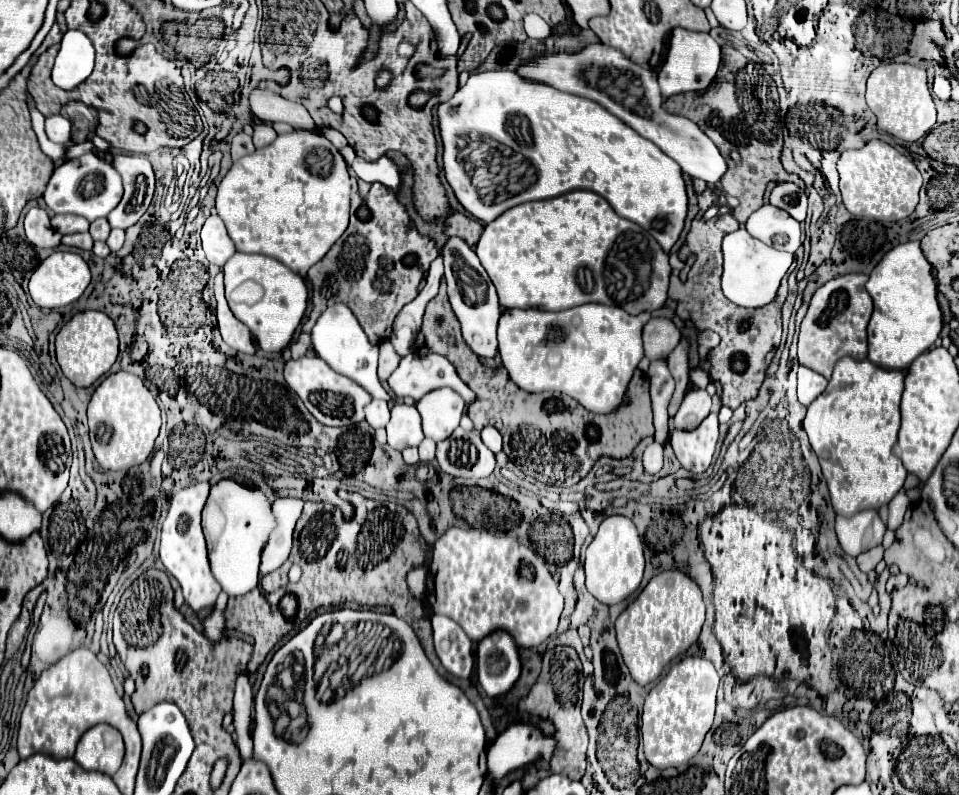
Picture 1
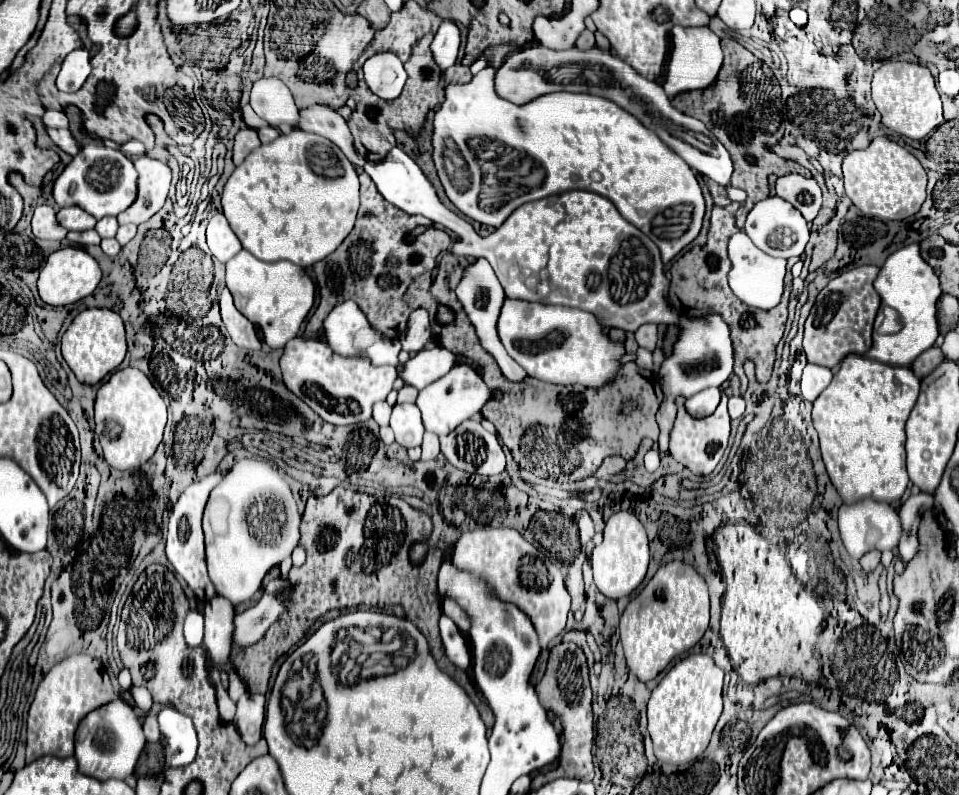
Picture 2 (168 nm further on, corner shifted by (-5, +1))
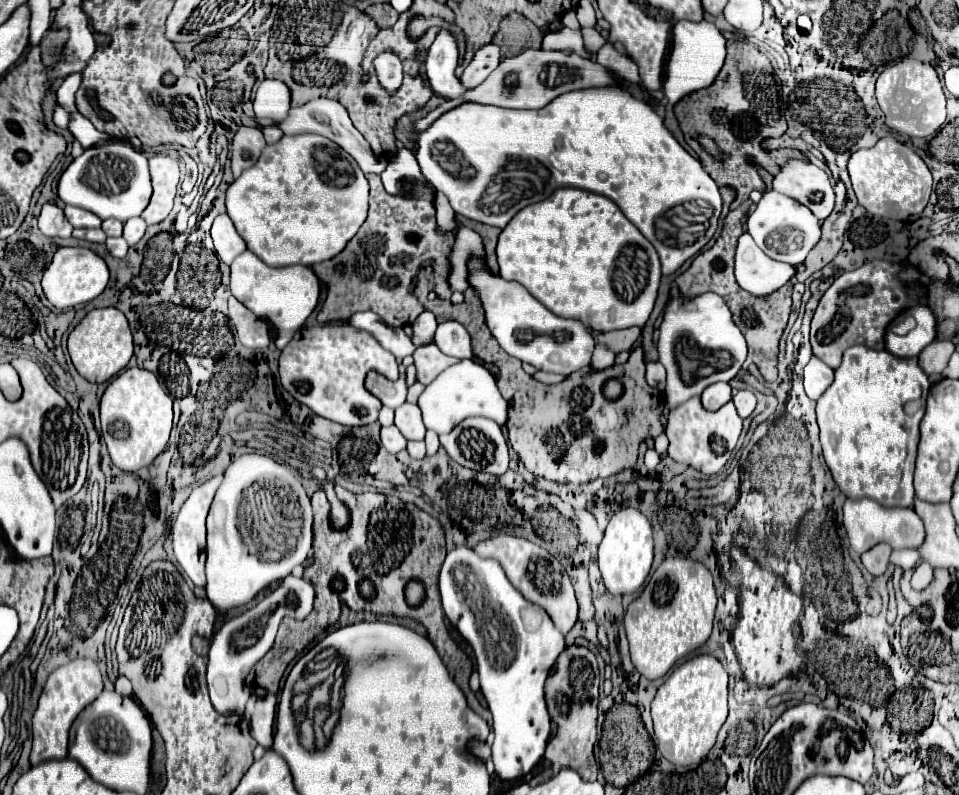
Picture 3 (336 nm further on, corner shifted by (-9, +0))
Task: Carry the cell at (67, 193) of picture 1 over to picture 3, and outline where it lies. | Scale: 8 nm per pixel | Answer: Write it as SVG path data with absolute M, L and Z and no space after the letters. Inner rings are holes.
M108 141L104 145L90 147L62 173L58 183L58 197L66 205L76 205L92 211L100 219L114 217L124 223L132 217L138 217L152 197L148 159L144 153L136 151L124 141Z

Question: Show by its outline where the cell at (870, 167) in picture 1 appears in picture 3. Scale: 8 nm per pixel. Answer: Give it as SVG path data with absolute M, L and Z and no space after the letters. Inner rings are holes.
M884 137L874 147L858 149L856 153L852 153L848 171L858 203L868 213L878 217L906 219L910 215L920 215L932 191L932 175L926 163L910 147L898 143L892 137Z

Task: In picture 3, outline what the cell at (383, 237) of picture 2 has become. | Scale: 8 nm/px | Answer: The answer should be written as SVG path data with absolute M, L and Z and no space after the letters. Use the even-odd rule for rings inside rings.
M370 173L366 177L370 183L368 219L338 257L312 265L318 279L330 289L322 311L318 313L318 321L346 321L356 311L374 311L388 325L404 327L414 323L424 311L422 303L412 293L412 281L418 275L418 269L426 261L448 257L454 235L438 235L434 231L434 197L430 187L412 183L410 193L390 195L382 187L380 175ZM424 217L428 217L428 221L424 221Z

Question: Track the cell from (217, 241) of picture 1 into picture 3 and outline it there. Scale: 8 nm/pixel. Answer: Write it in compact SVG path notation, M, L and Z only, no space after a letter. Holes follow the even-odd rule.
M222 213L214 219L210 233L212 233L212 241L216 247L218 259L228 265L234 261L234 257L238 257L246 249L244 239L236 233L236 229L226 213Z

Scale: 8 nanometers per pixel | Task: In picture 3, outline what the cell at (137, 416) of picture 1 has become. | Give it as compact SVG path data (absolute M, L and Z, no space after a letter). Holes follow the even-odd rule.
M130 367L106 387L100 401L100 421L112 463L122 471L138 471L148 467L168 443L172 429L172 399L154 373Z

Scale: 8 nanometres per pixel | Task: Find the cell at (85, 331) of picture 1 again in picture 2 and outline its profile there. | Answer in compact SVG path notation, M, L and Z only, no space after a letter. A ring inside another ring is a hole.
M88 308L80 312L62 336L62 356L82 384L98 384L116 370L126 354L122 318L108 308Z

